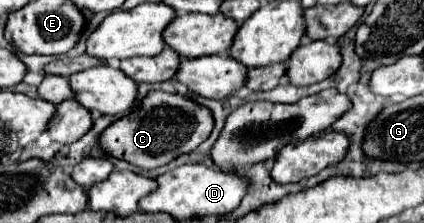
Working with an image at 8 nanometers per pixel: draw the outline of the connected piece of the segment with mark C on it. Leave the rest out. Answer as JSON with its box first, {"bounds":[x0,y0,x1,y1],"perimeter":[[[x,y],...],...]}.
{"bounds":[99,91,215,169],"perimeter":[[[151,91],[133,113],[121,117],[109,125],[101,137],[99,147],[117,159],[125,159],[141,169],[157,169],[167,165],[171,159],[177,159],[183,153],[195,151],[213,131],[215,119],[211,111],[191,97],[181,97],[177,93]]]}

